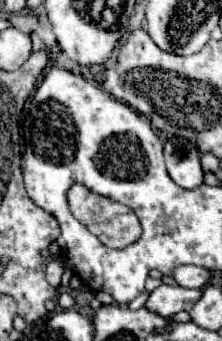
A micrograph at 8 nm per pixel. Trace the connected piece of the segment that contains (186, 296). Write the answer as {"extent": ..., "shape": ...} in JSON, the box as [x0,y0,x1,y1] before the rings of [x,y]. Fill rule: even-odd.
{"extent":[144,284,202,318],"shape":[[[160,284],[150,292],[144,308],[162,318],[170,318],[172,314],[178,314],[182,310],[188,312],[194,306],[194,302],[200,298],[200,294],[202,290],[186,290],[180,286],[174,288],[168,284]]]}

